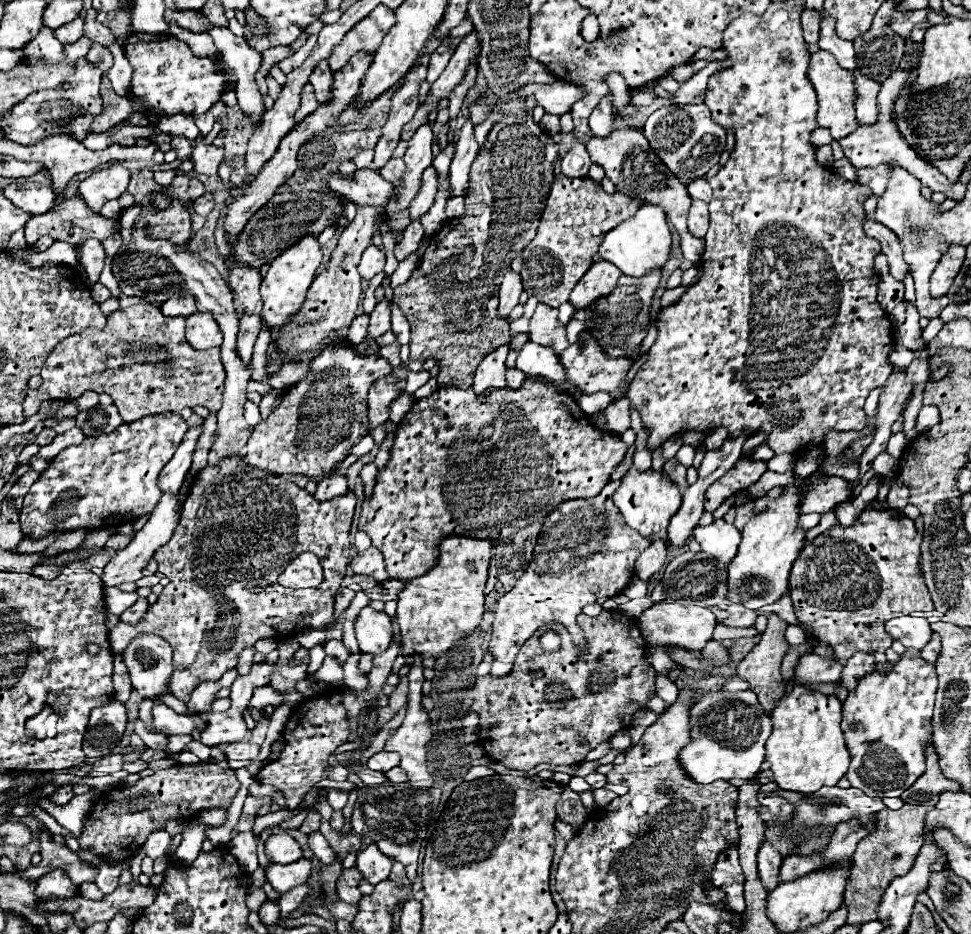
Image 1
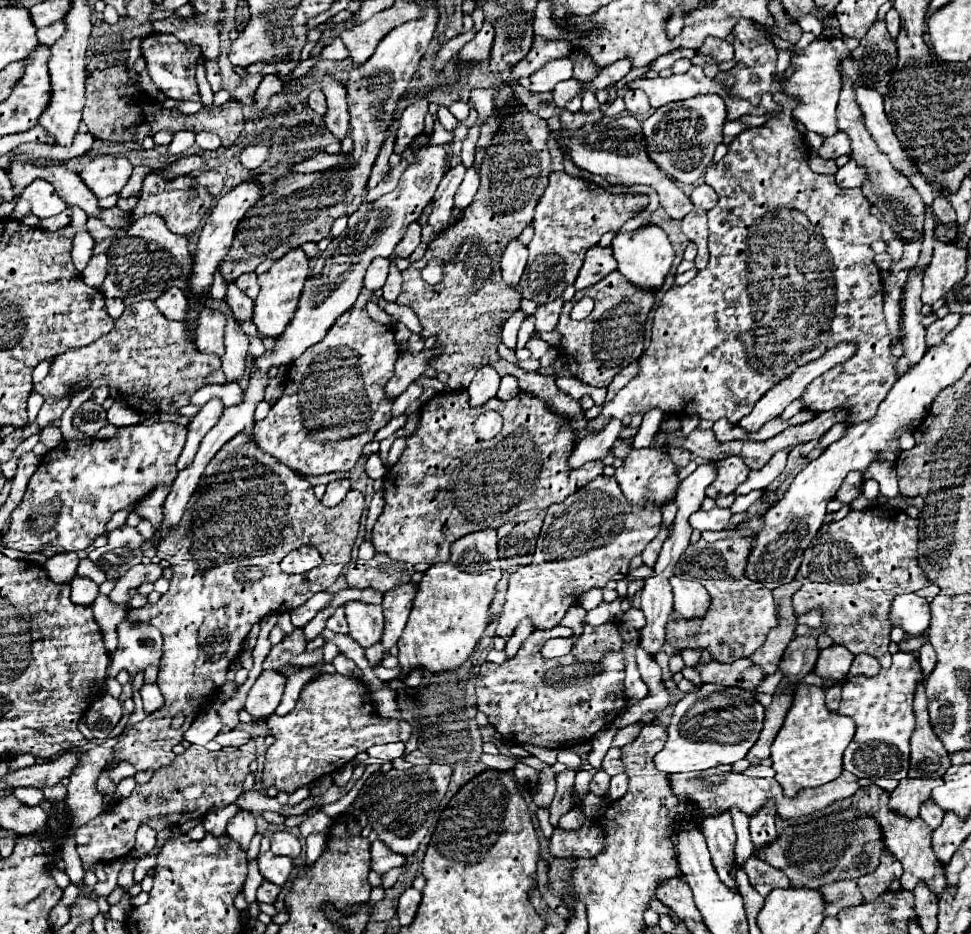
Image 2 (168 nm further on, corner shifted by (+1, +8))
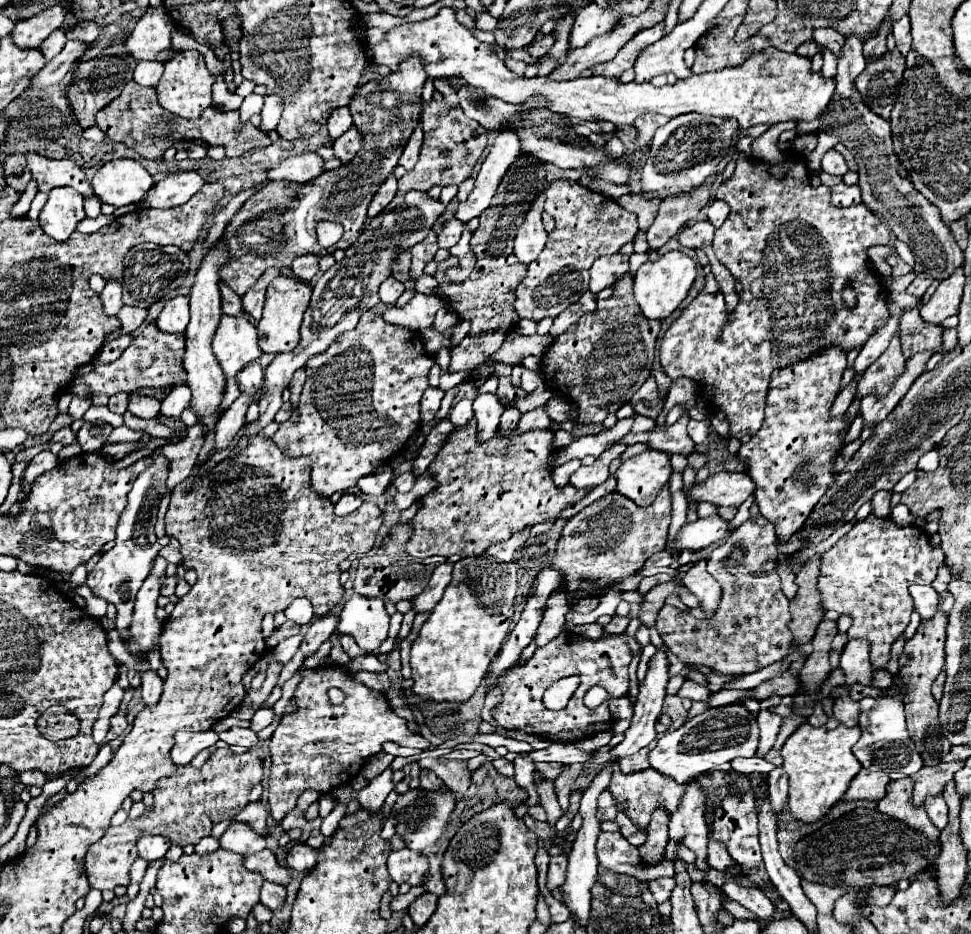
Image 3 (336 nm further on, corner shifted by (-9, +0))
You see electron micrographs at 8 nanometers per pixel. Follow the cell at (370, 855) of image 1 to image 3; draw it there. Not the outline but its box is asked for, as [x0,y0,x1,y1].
[388,850,428,886]

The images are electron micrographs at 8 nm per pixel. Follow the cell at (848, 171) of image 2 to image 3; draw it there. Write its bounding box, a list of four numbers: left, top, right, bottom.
[830,182,862,208]

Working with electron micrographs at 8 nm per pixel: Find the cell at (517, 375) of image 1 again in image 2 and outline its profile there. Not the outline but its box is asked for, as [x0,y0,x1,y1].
[498,376,518,400]

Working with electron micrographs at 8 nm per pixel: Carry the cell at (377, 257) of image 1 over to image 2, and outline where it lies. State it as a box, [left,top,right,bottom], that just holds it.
[364,258,390,292]

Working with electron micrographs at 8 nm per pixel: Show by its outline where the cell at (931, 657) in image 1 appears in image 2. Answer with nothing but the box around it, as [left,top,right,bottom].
[918,642,936,674]

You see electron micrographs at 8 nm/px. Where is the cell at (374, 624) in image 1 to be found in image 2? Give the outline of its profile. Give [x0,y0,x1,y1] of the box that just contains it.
[346,602,384,648]

